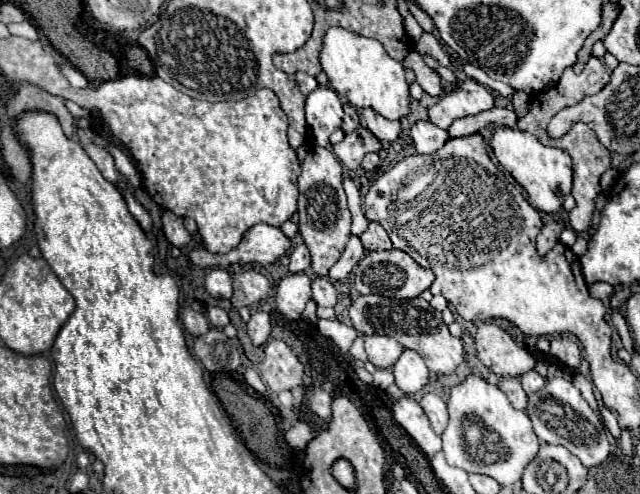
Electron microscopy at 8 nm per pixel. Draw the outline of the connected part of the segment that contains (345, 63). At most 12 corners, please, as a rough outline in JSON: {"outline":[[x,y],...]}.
{"outline":[[329,27],[319,53],[357,109],[409,115],[405,69],[377,39]]}

